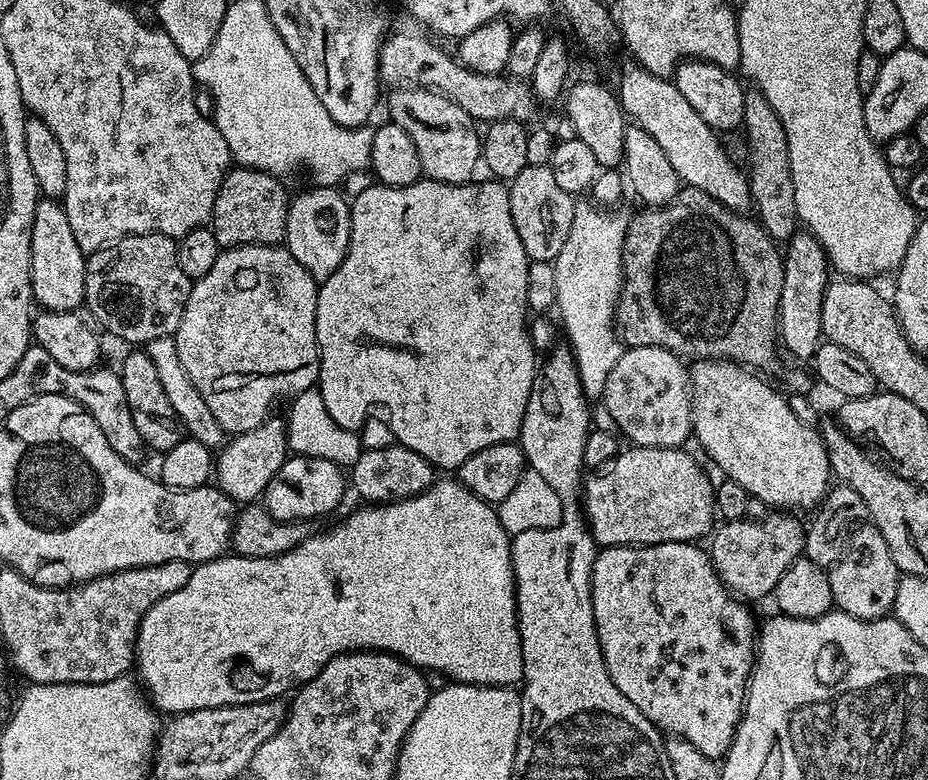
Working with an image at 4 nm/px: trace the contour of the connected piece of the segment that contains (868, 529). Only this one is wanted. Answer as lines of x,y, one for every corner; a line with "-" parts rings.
871,522
861,523
851,533
844,556
827,574
832,603
839,611
863,620
882,620
892,612
902,573
890,558
890,546

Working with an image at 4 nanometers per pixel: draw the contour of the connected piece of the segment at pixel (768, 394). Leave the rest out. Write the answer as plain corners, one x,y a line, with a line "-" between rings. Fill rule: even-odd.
700,358
690,368
692,390
692,436
708,451
708,456
724,471
727,479
746,486
749,496
757,496
772,510
815,509
830,487
828,451
813,425
794,418
787,399
779,396
755,371
730,360

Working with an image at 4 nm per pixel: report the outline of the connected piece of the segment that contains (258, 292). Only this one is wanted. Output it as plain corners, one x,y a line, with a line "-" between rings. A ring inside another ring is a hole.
247,244
237,248
225,248
221,251
219,258
210,266
202,279
193,283
186,310
182,310
182,322
176,331
176,345
178,346
178,358
182,358
182,370
190,374
190,382
198,386
198,394
206,401
206,406
210,406
210,414
214,414
214,422
222,426
225,433
237,434
253,430
268,419
273,411
272,403
276,396
283,392
295,394
313,387
320,378
320,347
316,341
316,307
318,306
318,281
303,268
288,252
287,247
275,244

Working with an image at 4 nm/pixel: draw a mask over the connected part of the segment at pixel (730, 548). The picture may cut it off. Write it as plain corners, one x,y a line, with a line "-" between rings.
772,512
759,522
747,518
725,521
713,531
708,553
720,580
733,595
748,602
771,595
782,574
801,557
806,530
803,523
792,516
795,515

